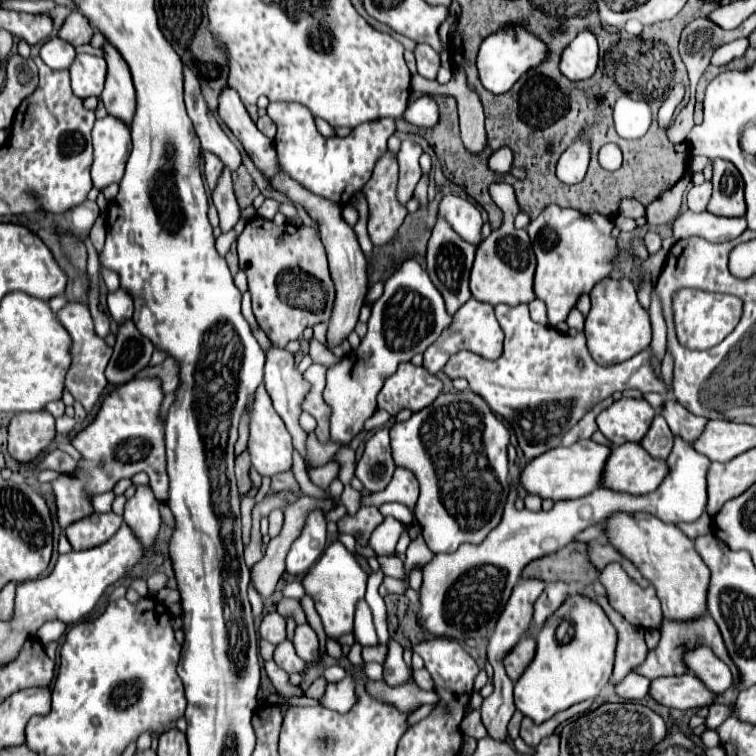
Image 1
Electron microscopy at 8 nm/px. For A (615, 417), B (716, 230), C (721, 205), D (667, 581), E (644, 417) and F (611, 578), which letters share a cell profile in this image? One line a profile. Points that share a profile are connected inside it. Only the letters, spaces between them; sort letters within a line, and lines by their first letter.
A E
B
C
D
F

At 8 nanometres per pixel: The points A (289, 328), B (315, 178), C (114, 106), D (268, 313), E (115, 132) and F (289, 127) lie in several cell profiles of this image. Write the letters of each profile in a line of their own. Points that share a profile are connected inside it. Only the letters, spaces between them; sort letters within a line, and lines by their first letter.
A D
B F
C
E

